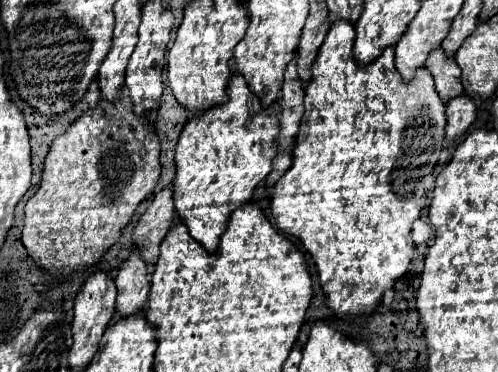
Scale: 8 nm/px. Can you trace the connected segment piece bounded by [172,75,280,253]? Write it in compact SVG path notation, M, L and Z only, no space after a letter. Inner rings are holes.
M234 75L228 85L228 97L230 101L224 105L218 105L214 109L208 109L200 113L198 117L190 119L180 135L178 147L176 147L176 177L172 183L172 197L178 219L188 227L190 237L198 241L208 253L214 253L220 245L220 235L226 231L226 223L230 215L244 203L252 199L254 187L266 179L266 175L272 171L272 161L278 155L278 117L280 117L280 105L274 103L274 107L262 107L256 95L248 89L242 75Z

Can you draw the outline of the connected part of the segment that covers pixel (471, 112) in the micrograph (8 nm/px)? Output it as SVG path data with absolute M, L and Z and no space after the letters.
M460 95L452 101L448 101L446 103L446 119L448 119L446 139L452 143L460 135L464 135L468 131L468 127L474 123L474 119L476 119L474 101L466 95Z

